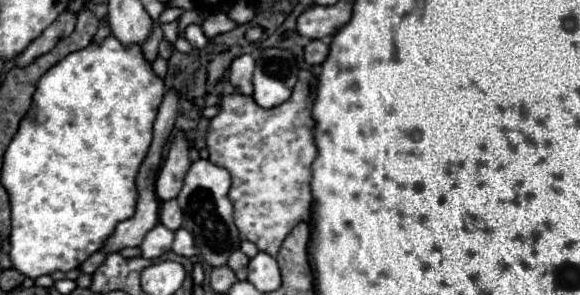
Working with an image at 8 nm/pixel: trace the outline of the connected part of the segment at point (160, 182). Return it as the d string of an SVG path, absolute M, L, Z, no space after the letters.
M178 132L172 140L170 154L168 154L168 158L158 174L158 180L156 180L156 194L162 202L178 196L178 192L182 190L182 182L184 182L188 168L190 168L188 142L186 142L184 134Z

